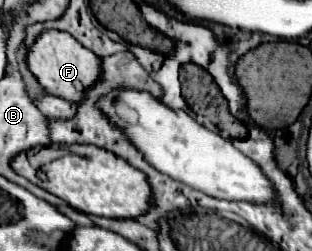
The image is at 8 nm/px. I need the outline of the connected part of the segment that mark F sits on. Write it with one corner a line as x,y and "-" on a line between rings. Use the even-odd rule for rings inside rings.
45,30
29,50
27,62
29,70
35,74
35,78
49,94
65,98
73,104
83,102
83,90
93,88
99,82
101,74
101,58
85,46
81,46
69,32
59,30

